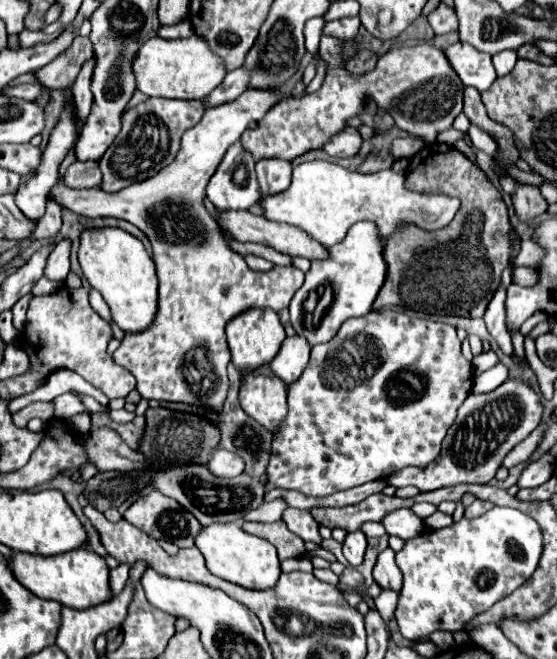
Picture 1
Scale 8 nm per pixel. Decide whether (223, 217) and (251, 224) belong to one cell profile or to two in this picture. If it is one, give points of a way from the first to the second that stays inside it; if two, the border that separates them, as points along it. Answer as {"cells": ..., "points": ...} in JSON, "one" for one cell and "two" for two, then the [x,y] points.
{"cells":"one","points":[[238,222]]}

